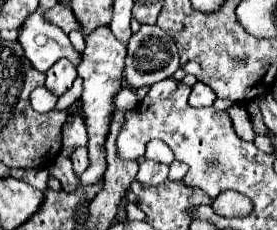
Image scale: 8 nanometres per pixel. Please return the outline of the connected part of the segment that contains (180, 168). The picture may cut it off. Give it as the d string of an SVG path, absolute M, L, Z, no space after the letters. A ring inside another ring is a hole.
M173 161L173 163L169 165L168 179L171 181L179 181L185 176L187 170L188 167L186 164L179 161Z

